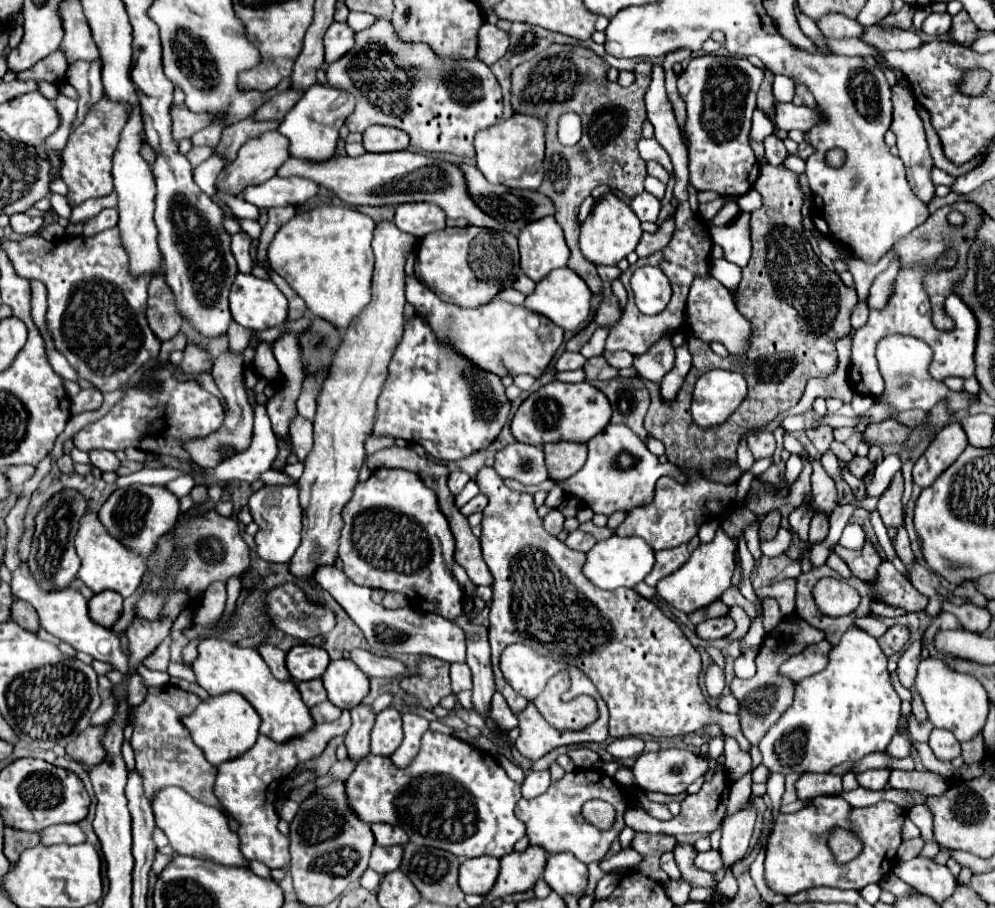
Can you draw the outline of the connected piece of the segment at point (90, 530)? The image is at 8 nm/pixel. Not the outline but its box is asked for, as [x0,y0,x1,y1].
[74,510,146,598]

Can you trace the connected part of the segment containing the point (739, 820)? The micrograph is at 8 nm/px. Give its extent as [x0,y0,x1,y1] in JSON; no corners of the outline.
[714,802,756,884]

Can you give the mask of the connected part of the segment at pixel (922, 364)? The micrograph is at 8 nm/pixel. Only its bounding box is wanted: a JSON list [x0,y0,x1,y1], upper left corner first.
[876,336,978,412]

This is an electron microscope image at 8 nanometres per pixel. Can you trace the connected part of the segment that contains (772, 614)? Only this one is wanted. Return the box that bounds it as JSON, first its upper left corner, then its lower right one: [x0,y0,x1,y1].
[762,598,784,634]

